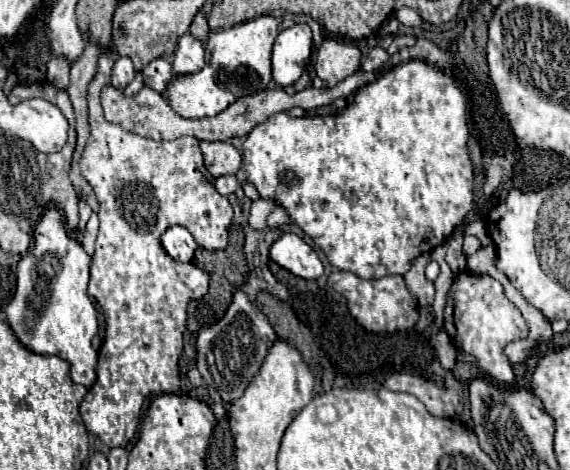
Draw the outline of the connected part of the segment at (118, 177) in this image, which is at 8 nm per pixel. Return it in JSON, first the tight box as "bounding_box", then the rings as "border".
{"bounding_box":[80,53,232,449],"border":[[[102,53],[100,59],[98,59],[98,75],[94,77],[94,81],[88,85],[88,115],[90,115],[90,137],[86,141],[86,147],[84,147],[84,153],[82,153],[82,159],[80,159],[80,169],[82,169],[82,177],[92,185],[94,193],[96,193],[96,199],[100,203],[100,211],[98,211],[98,217],[100,217],[100,231],[98,231],[98,237],[96,237],[96,251],[94,251],[94,257],[92,257],[92,267],[90,267],[90,287],[88,287],[88,295],[92,295],[98,305],[102,307],[102,313],[106,317],[106,337],[104,337],[104,343],[98,351],[98,367],[96,367],[96,383],[88,389],[88,395],[84,397],[82,405],[80,405],[80,413],[82,413],[82,419],[84,419],[84,425],[86,425],[86,431],[96,435],[108,449],[112,447],[126,447],[128,441],[136,435],[138,431],[138,425],[140,425],[140,415],[142,415],[142,405],[146,399],[150,397],[156,397],[156,395],[162,395],[162,393],[178,393],[180,389],[180,373],[178,373],[178,359],[182,355],[182,335],[184,335],[184,329],[186,329],[186,307],[188,307],[188,301],[190,299],[200,299],[206,295],[208,291],[208,273],[198,269],[198,267],[190,267],[184,263],[177,262],[174,259],[170,259],[168,255],[162,253],[162,247],[158,245],[158,237],[162,233],[162,229],[170,227],[170,225],[184,225],[186,229],[192,231],[192,237],[194,241],[204,247],[204,249],[222,249],[225,250],[228,245],[228,231],[230,231],[230,223],[232,223],[232,205],[228,203],[228,199],[224,195],[220,195],[216,191],[216,187],[202,175],[202,153],[200,153],[200,145],[198,145],[198,139],[196,137],[180,137],[180,139],[174,139],[174,141],[154,141],[154,139],[148,139],[148,137],[140,137],[136,133],[130,133],[126,129],[122,129],[120,125],[114,125],[114,123],[108,123],[104,119],[104,113],[102,113],[102,107],[100,107],[100,89],[102,85],[110,83],[110,65],[112,65],[112,59]]]}

